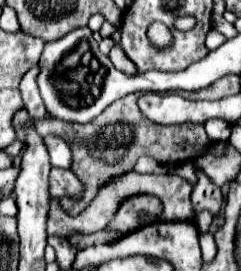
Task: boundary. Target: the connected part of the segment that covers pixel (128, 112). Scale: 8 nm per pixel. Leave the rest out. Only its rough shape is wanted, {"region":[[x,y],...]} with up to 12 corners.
{"region":[[140,92],[88,124],[36,122],[74,156],[72,172],[94,200],[110,176],[144,154],[158,164],[194,162],[206,132],[154,124]]}

